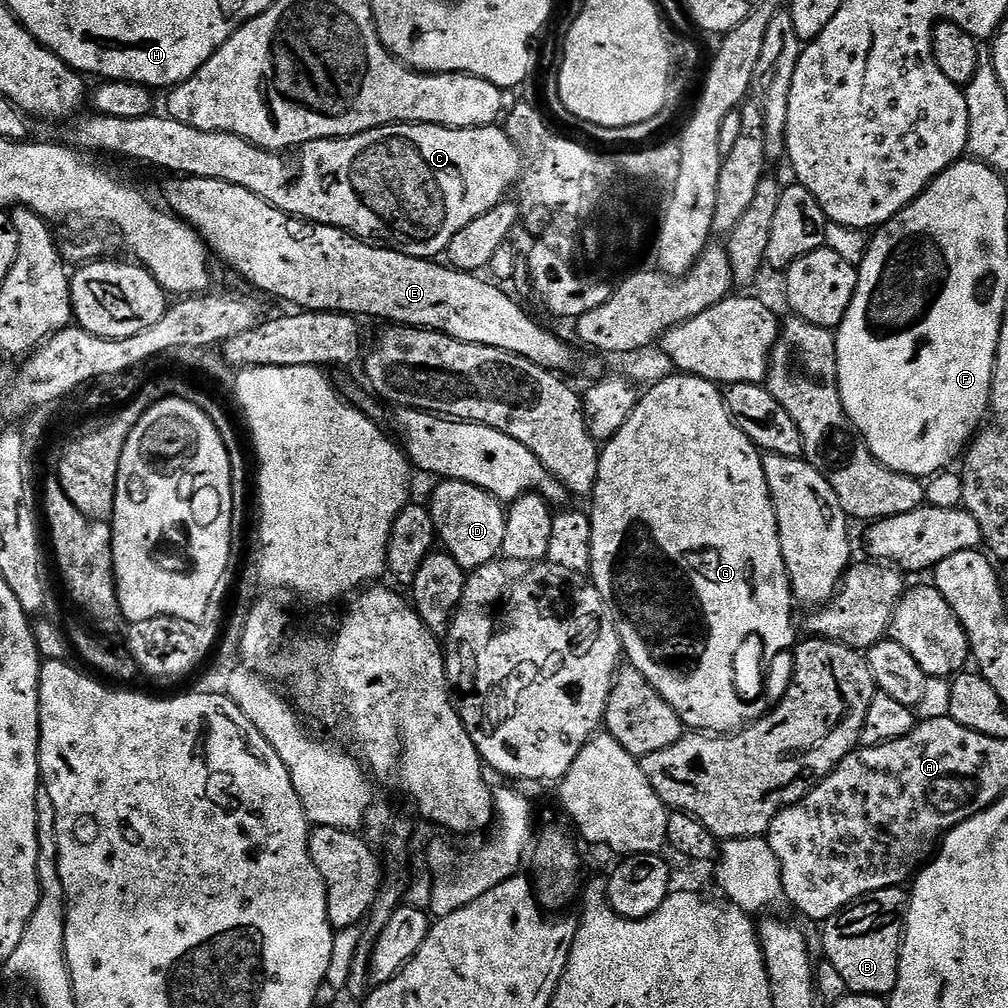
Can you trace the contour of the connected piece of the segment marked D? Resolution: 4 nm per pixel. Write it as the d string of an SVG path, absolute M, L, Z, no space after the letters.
M464 480L439 481L428 509L435 524L437 539L465 572L493 563L503 551L507 516L503 503L488 491Z

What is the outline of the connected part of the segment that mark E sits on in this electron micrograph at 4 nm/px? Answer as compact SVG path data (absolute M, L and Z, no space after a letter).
M180 176L179 178L172 178L168 185L164 188L164 196L168 199L167 207L171 209L175 215L179 216L181 220L184 221L185 224L188 224L198 233L201 238L204 239L204 243L208 245L209 249L213 253L216 252L220 256L225 256L228 259L229 264L232 266L233 270L237 272L240 276L245 276L246 279L249 280L250 283L253 284L254 287L257 288L260 292L265 292L268 296L277 296L280 300L285 300L286 303L292 304L288 305L291 306L293 309L296 310L303 310L305 312L344 312L347 316L355 316L357 318L365 318L364 316L373 316L376 320L388 320L384 322L391 322L393 325L396 326L407 326L409 328L428 328L431 332L445 332L446 335L454 337L455 340L461 340L462 342L466 342L467 344L481 344L482 346L494 346L498 350L502 350L503 352L513 352L514 354L518 354L522 358L526 358L530 362L534 362L538 366L542 366L547 370L547 372L554 372L557 374L568 374L564 372L568 372L571 370L572 367L576 364L576 356L572 353L572 348L570 345L567 344L566 341L563 340L560 336L555 336L554 333L551 332L548 328L543 328L542 325L539 324L538 321L535 320L534 317L531 316L530 313L527 312L526 309L523 308L522 305L519 304L518 301L515 300L512 296L507 296L506 293L503 292L501 285L499 283L493 282L491 279L483 280L485 277L480 274L473 274L470 272L459 272L457 268L449 266L447 263L437 262L435 259L430 260L423 260L422 258L418 258L417 256L407 256L405 252L398 252L395 248L391 246L377 246L375 243L361 240L360 237L352 235L351 232L344 232L341 228L335 228L334 226L330 226L329 224L316 224L313 220L301 220L299 216L289 216L288 213L283 212L282 210L278 210L274 207L270 202L266 202L261 198L258 194L254 194L254 190L246 190L246 186L234 186L234 182L226 182L222 178L198 178L197 176Z

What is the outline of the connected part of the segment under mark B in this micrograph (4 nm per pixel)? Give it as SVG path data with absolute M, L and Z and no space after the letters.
M903 887L874 890L823 925L827 963L842 974L849 992L887 997L898 982L900 945L904 942L904 921L910 896Z

